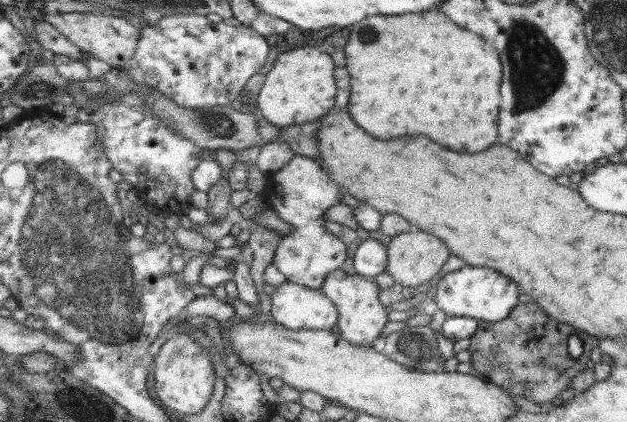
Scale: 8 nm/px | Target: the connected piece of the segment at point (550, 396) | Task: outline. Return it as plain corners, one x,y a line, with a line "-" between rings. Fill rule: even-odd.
535,301
522,303
501,322
480,320
476,332
470,338
470,364
480,376
505,389
511,395
519,395
537,404
553,402
573,384
579,372
591,367
591,351
597,338
570,323
560,322
-
531,331
542,336
536,338
-
571,335
579,336
584,352
579,359
571,357

